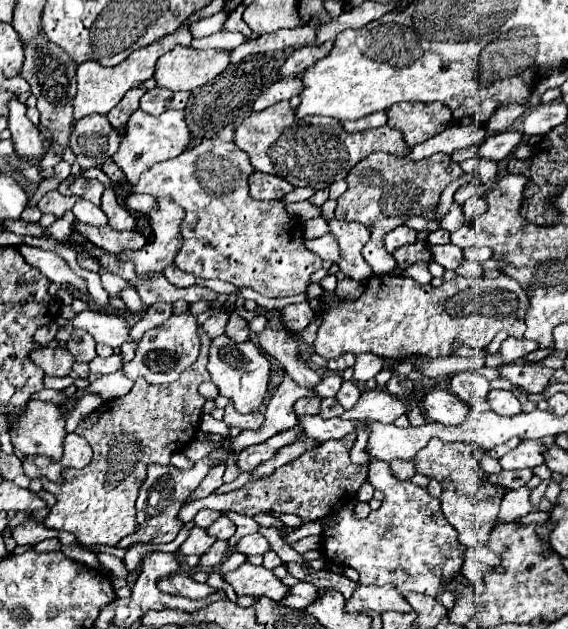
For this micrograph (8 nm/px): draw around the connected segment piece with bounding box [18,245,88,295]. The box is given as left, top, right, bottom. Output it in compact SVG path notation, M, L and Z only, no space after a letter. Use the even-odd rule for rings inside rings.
M20 245L18 251L22 253L22 257L36 269L42 271L42 275L46 275L52 283L58 285L70 285L72 289L76 289L80 295L88 293L88 285L82 277L78 277L62 257L58 257L52 251L44 251L38 247L28 247L28 245Z

